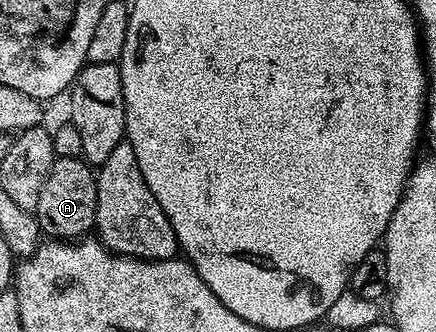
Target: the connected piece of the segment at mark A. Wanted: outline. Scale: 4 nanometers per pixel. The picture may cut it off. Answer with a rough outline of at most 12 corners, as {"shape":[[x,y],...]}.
{"shape":[[54,158],[35,212],[42,236],[77,241],[97,221],[97,177]]}

